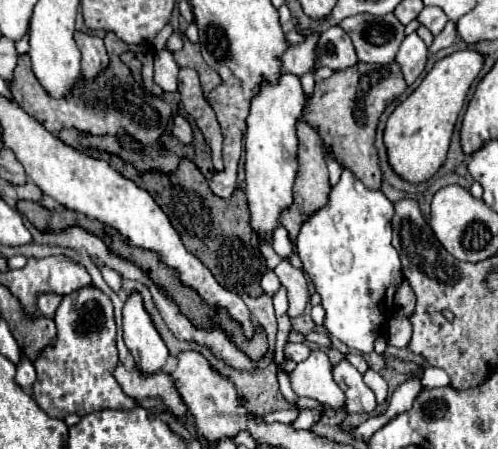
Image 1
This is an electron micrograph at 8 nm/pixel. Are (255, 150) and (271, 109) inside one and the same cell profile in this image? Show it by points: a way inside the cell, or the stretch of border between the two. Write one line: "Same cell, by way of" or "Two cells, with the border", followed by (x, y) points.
Same cell, by way of (254, 149)

